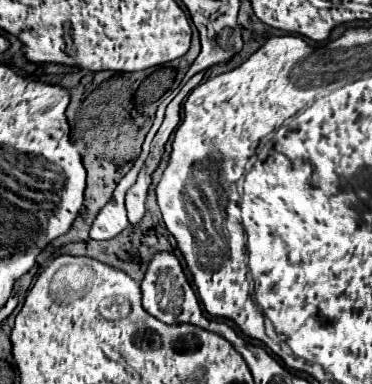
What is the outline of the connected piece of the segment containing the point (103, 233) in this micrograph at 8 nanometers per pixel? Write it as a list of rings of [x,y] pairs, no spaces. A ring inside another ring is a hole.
[[[129,171],[117,185],[111,201],[99,211],[99,215],[95,217],[93,225],[91,225],[91,239],[97,241],[107,241],[117,237],[127,225],[127,215],[125,215],[125,193],[127,189],[135,183],[135,173]]]

